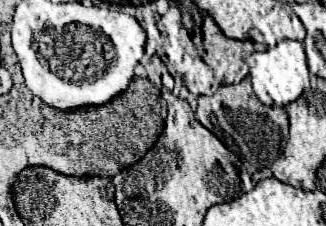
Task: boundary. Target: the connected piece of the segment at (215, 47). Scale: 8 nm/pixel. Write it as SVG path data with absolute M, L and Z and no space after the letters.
M211 16L203 22L203 46L207 52L205 62L213 68L219 84L237 84L248 75L249 66L245 58L255 51L255 43L223 36Z

